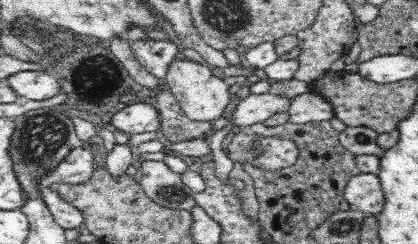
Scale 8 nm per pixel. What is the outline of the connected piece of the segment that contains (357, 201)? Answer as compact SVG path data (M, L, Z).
M360 173L350 177L342 195L351 209L363 211L366 215L374 215L382 211L385 197L380 180L374 173Z

